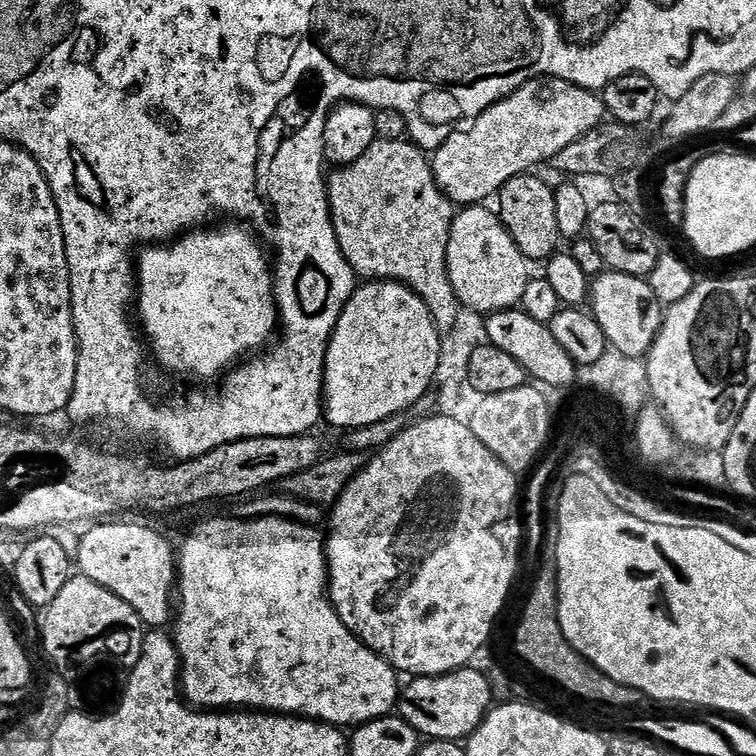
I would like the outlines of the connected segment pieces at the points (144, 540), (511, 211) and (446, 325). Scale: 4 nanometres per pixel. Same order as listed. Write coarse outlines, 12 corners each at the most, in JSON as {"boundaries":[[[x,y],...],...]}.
{"boundaries":[[[100,522],[79,571],[160,630],[174,616],[176,558],[144,524]],[[533,173],[498,194],[498,215],[530,262],[562,242],[555,189]],[[378,138],[327,177],[361,281],[395,280],[449,330],[454,205],[425,149]]]}

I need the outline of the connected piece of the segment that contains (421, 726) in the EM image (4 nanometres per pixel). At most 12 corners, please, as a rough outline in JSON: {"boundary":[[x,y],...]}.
{"boundary":[[476,666],[407,682],[398,715],[467,741],[494,704]]}

